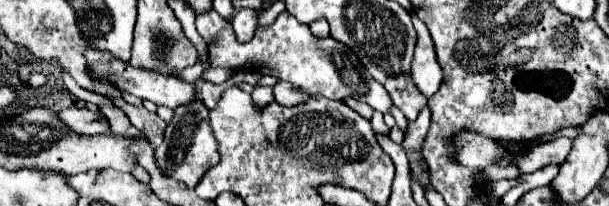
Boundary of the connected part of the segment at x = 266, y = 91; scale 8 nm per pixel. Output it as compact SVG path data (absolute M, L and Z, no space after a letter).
M256 86L256 106L266 106L274 102L272 86Z

